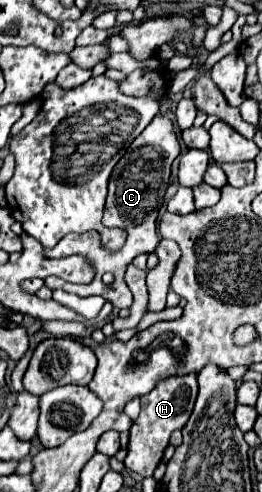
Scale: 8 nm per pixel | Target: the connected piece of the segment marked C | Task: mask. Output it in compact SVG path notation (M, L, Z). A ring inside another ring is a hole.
M155 115L153 121L145 127L145 131L129 145L127 153L121 157L121 161L117 163L117 167L113 169L111 179L109 179L109 193L107 193L107 203L105 203L105 213L103 213L103 225L119 227L119 229L127 231L125 245L117 251L107 251L101 245L101 235L95 231L89 231L83 235L77 235L77 233L65 235L55 247L45 249L45 257L61 259L61 257L69 257L69 255L83 255L93 263L93 267L97 269L97 275L95 275L93 283L89 283L89 285L73 285L73 283L67 283L67 281L51 275L51 277L47 277L47 287L63 289L63 291L75 293L79 297L99 295L99 297L111 301L117 309L131 307L133 295L131 295L129 287L125 285L123 275L125 275L127 265L137 255L155 251L157 243L161 241L161 235L157 233L157 217L159 217L159 209L163 205L163 195L167 191L171 163L179 155L179 151L181 149L179 149L179 141L173 131L171 119L165 115ZM107 271L111 271L115 275L115 283L111 283L111 285L105 285L101 281L101 275Z

